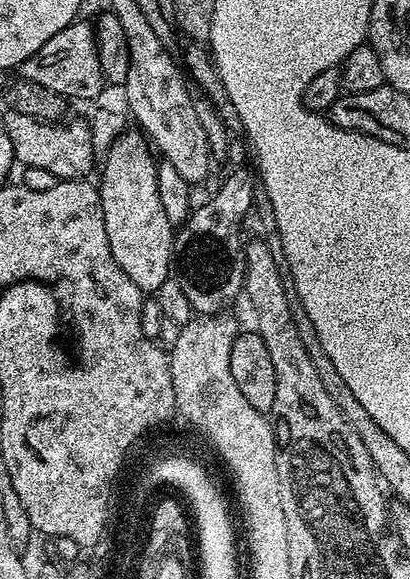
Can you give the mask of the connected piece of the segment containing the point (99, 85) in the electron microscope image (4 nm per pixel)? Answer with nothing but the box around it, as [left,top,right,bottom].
[17,18,105,100]

